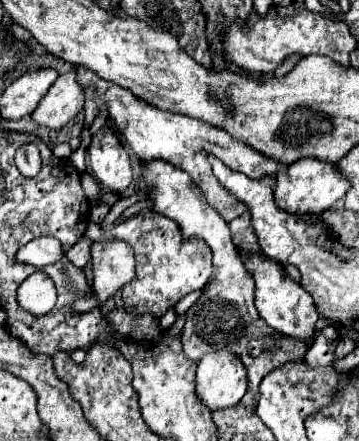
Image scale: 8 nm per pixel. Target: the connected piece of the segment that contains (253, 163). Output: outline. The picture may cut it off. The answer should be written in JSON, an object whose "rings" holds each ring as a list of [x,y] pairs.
{"rings":[[[76,67],[76,69],[78,69],[78,81],[86,91],[86,105],[84,105],[86,125],[90,125],[94,121],[94,117],[98,115],[98,107],[102,103],[108,103],[108,113],[110,113],[114,127],[122,131],[124,141],[130,143],[130,149],[138,155],[140,163],[162,159],[162,161],[186,171],[192,177],[192,181],[202,189],[208,203],[226,221],[242,215],[246,211],[246,205],[242,205],[242,201],[238,201],[228,189],[224,189],[216,181],[208,155],[218,157],[232,171],[240,171],[240,173],[248,175],[250,179],[262,179],[266,175],[276,175],[276,171],[282,167],[282,165],[278,165],[278,161],[270,161],[270,157],[262,157],[262,153],[258,153],[256,149],[250,149],[250,145],[242,143],[240,139],[234,139],[224,129],[218,129],[214,125],[198,121],[198,119],[190,119],[186,115],[160,111],[158,107],[134,97],[128,89],[100,79],[94,71],[84,69],[84,67]]]}

